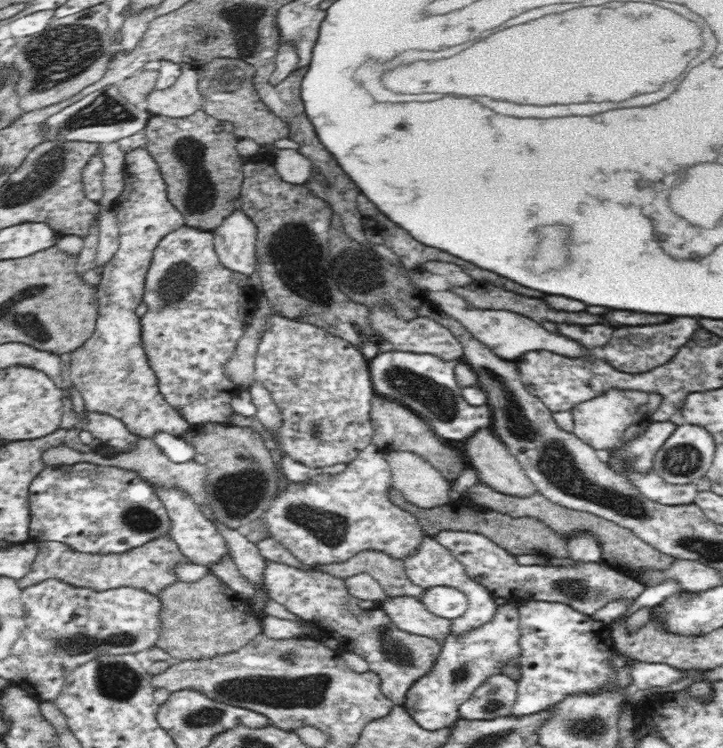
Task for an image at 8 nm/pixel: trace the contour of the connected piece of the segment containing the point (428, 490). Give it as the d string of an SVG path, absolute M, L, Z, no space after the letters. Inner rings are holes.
M414 452L386 454L390 466L392 488L400 490L404 498L420 510L430 510L450 504L450 482L422 456Z

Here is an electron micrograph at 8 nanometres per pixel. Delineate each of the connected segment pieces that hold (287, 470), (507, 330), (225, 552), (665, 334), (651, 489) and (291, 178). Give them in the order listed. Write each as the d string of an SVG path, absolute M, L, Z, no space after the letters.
M254 380L254 382L250 384L250 388L246 388L246 390L248 390L250 396L252 396L252 402L254 402L254 406L256 406L256 416L258 416L258 420L262 422L264 428L268 428L268 430L274 432L276 444L278 444L278 448L280 448L280 452L282 452L280 468L282 468L282 472L284 472L292 482L302 484L302 482L308 482L312 476L322 476L322 474L324 474L324 476L338 476L338 474L342 474L342 472L346 470L344 464L310 470L308 466L302 466L302 464L298 464L296 460L292 460L292 458L284 452L284 448L282 448L282 444L280 444L280 438L278 438L278 428L280 428L280 424L282 424L282 414L280 414L278 404L274 402L270 390L268 390L260 380Z
M448 290L428 292L428 300L438 304L442 312L446 312L454 320L458 320L472 336L476 336L482 344L492 348L504 360L516 362L518 358L522 358L524 354L528 354L532 350L552 350L552 352L558 352L558 354L564 354L564 356L568 356L568 354L570 356L588 354L588 350L584 350L578 342L574 342L566 336L552 334L552 332L544 330L542 326L538 326L536 322L532 322L530 318L524 318L524 316L518 316L518 314L512 314L512 312L506 312L506 310L476 310L476 308L470 308L464 298L452 294Z
M156 486L156 492L158 492L156 496L160 496L160 502L166 504L166 510L168 510L168 516L170 516L170 522L172 522L170 538L178 544L180 552L190 560L190 564L198 564L198 566L204 566L204 568L210 570L222 558L232 556L226 538L220 534L220 530L216 528L216 524L200 512L200 506L192 498L188 498L178 488L170 488L170 490L166 488L164 490L164 488Z
M674 318L674 322L668 324L656 324L656 326L624 326L616 328L612 340L606 346L598 346L592 352L600 358L608 360L614 368L628 372L628 374L644 374L648 370L654 370L656 366L664 366L676 350L684 344L688 344L688 338L698 328L696 318Z
M626 470L622 474L640 494L650 498L652 502L660 502L664 506L688 506L698 496L696 484L670 484L660 478L658 472L650 470L650 474L632 474L632 470Z
M272 150L276 176L294 186L302 186L312 176L312 160L306 152L300 150Z

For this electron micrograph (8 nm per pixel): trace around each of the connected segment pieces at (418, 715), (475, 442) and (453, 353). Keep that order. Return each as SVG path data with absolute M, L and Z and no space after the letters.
M518 604L500 606L494 618L484 626L464 636L448 634L436 666L428 676L424 676L420 682L412 686L412 690L408 692L408 702L404 704L404 710L418 722L418 728L422 730L428 730L428 732L448 730L460 720L458 710L466 700L472 698L474 690L482 682L486 682L486 678L494 674L502 674L504 666L508 666L510 662L518 662L520 654L522 654L522 646L520 646Z
M478 430L474 436L470 436L466 440L464 446L466 446L464 456L468 458L470 466L476 470L482 484L492 486L494 490L498 490L502 494L516 496L516 498L530 498L532 494L538 494L538 488L534 486L534 482L530 482L524 468L516 460L516 456L508 450L508 446L498 436L494 436L492 430Z
M390 304L386 306L378 306L370 310L370 318L372 318L372 330L376 330L376 336L380 340L388 340L394 344L394 350L398 352L414 352L414 354L434 354L442 360L462 360L462 344L458 342L458 338L454 338L444 326L436 324L434 320L426 320L426 318L416 318L410 322L402 322L394 316L394 310Z

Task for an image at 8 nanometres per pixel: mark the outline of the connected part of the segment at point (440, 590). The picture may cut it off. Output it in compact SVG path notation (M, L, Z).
M436 586L430 590L424 590L422 602L432 614L438 614L440 618L448 618L454 622L454 618L462 618L468 610L468 598L464 592L448 586Z

